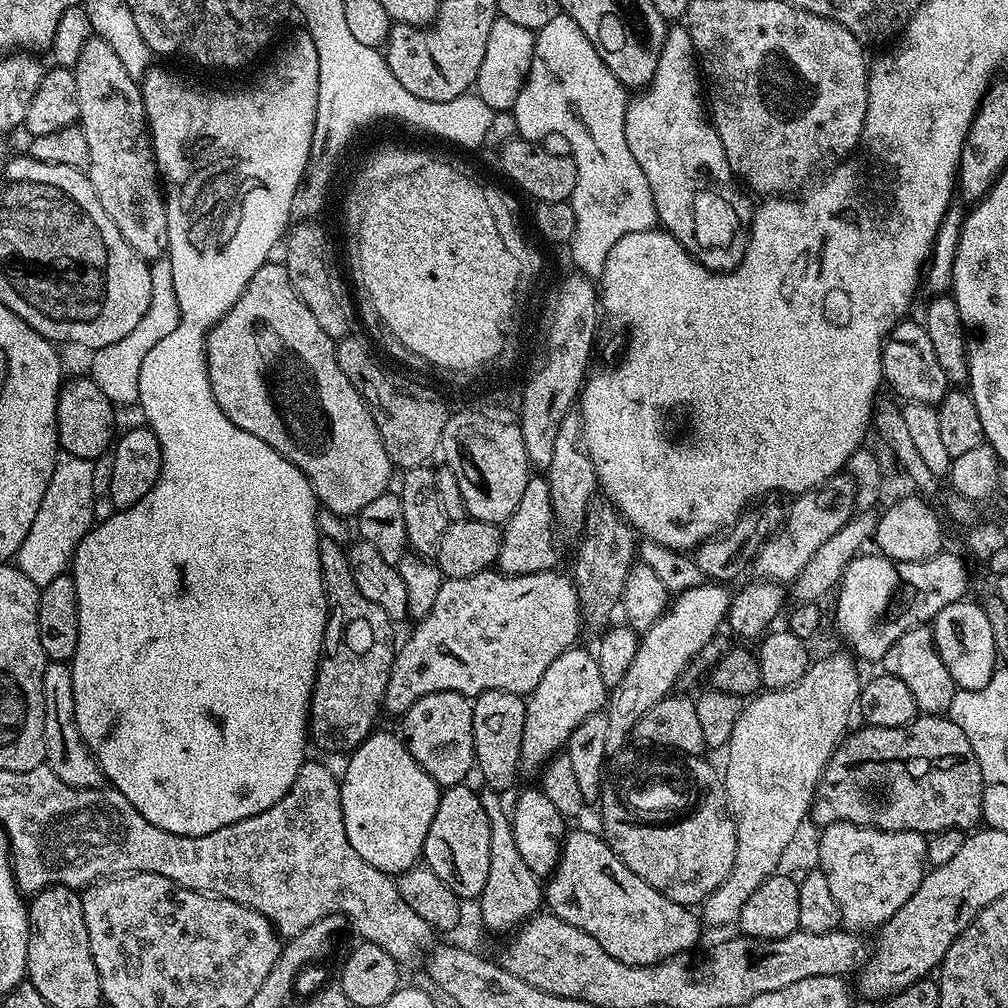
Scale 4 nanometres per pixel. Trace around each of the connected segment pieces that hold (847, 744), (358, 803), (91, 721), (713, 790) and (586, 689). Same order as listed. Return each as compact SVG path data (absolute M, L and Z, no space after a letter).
M920 714L911 720L906 726L897 728L873 728L871 726L860 726L856 733L845 735L844 739L836 745L835 752L824 767L824 773L820 775L820 781L816 787L816 796L812 799L810 817L817 826L830 824L862 824L878 830L887 832L919 832L931 834L933 832L951 832L953 830L972 830L981 823L982 814L982 790L985 780L978 766L978 759L974 756L974 749L970 746L969 739L962 734L962 729L948 719L944 714Z
M373 731L347 757L344 776L339 777L342 818L350 846L370 866L389 874L417 867L424 855L426 834L438 810L439 784L418 766L408 745L392 732Z
M300 30L300 33L289 42L284 57L273 66L272 72L266 73L261 80L254 81L249 88L232 88L229 92L223 92L220 88L199 88L196 84L187 84L182 77L175 76L174 73L167 72L164 68L152 66L143 76L140 93L144 99L144 113L148 115L148 135L152 138L152 153L156 156L156 171L162 177L166 222L168 223L168 250L166 255L170 260L170 266L174 270L174 292L178 294L180 321L178 327L168 337L154 342L154 350L150 350L150 354L146 354L146 358L142 361L142 370L138 370L138 408L144 411L144 416L148 419L145 420L147 427L152 429L152 433L158 438L158 442L162 446L162 470L158 482L150 490L150 494L146 494L146 498L142 498L142 502L138 502L129 508L121 508L110 518L101 520L91 527L72 556L70 575L74 586L78 590L78 646L70 661L72 677L74 678L74 718L78 722L78 730L86 742L86 746L96 755L96 760L104 772L107 783L111 787L117 788L134 806L134 810L138 810L138 814L142 814L142 818L146 818L146 822L154 822L154 826L158 826L170 834L201 836L202 834L210 834L222 826L230 826L239 820L262 814L262 810L270 810L270 806L274 806L287 792L291 792L292 784L298 778L300 768L306 762L304 747L309 747L310 744L308 708L312 704L312 687L316 681L316 671L320 665L320 658L324 654L324 635L328 625L328 595L324 589L324 579L322 578L322 562L320 561L321 535L320 528L316 525L318 501L314 490L310 486L308 479L302 474L302 470L298 470L298 466L294 466L286 458L282 458L282 454L278 454L278 450L266 446L266 442L262 442L262 438L254 438L254 434L250 434L246 430L234 426L234 422L230 422L228 415L218 406L218 402L214 398L214 390L210 386L208 378L209 330L227 314L230 306L234 306L234 302L238 302L238 298L242 294L242 290L246 290L250 278L254 278L254 274L263 264L269 263L271 256L268 255L275 250L276 243L278 243L278 248L278 245L285 239L286 233L289 231L290 223L288 224L288 220L293 219L292 199L301 180L304 179L304 171L308 165L312 139L314 138L316 111L318 110L318 50L314 46L314 38L310 33L306 30Z
M625 750L607 761L604 779L600 782L598 809L600 808L600 824L604 827L603 839L607 840L614 855L630 870L634 870L634 874L638 874L638 878L650 882L650 886L654 886L654 890L666 894L666 898L685 906L699 905L714 889L722 886L722 882L734 866L734 854L736 853L736 827L732 821L732 814L728 811L728 795L724 789L721 773L718 771L717 765L715 768L710 761L704 759L703 755L668 754L668 757L664 757L655 756L652 752L643 756L640 752Z
M581 646L567 648L542 674L542 682L527 697L526 726L522 734L520 767L525 773L539 773L544 765L567 745L570 734L587 716L597 715L608 703L609 689L602 682L598 662L591 651Z

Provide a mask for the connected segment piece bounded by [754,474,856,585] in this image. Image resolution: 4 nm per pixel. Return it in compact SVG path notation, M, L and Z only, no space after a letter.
M837 474L820 487L799 493L789 508L787 505L782 523L760 547L760 553L754 561L755 575L783 585L796 580L818 548L851 519L856 508L855 492L856 486L852 477L848 474Z

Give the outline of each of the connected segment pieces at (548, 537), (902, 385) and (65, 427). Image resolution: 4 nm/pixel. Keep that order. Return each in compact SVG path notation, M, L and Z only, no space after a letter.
M533 475L526 482L526 490L522 490L522 498L514 514L503 525L502 546L496 559L499 571L505 576L521 576L522 574L538 574L547 572L556 560L556 544L552 541L554 515L551 506L551 490L543 475Z
M912 319L901 320L885 339L882 350L883 383L887 387L889 384L901 401L935 406L942 402L950 385L938 357L934 354L934 346L926 335L923 323L919 319Z
M91 375L76 376L73 380L65 379L60 385L56 411L59 447L80 459L95 462L98 457L105 455L113 447L114 437L117 435L116 412L117 409L110 402L110 398L106 398L106 394L98 390Z

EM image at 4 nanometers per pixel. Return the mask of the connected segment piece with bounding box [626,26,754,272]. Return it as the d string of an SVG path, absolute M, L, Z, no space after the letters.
M669 27L662 54L658 58L658 70L654 70L654 78L647 88L629 99L626 110L626 146L630 146L630 154L634 154L638 166L642 166L642 174L646 174L646 182L650 182L656 218L663 231L671 234L688 253L696 257L696 261L711 272L730 272L737 268L748 245L748 229L752 226L754 208L751 203L748 205L741 185L732 175L726 162L726 150L722 150L722 142L706 111L702 76L698 71L696 51L687 27Z

